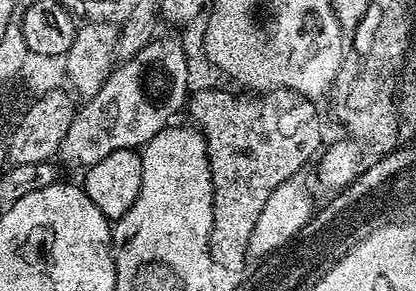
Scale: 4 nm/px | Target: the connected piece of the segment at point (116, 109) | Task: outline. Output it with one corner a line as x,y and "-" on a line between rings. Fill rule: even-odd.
171,35
165,36
162,40
153,40
150,45
141,48
131,58
124,60
122,63
116,64
115,68
111,70
109,79
105,79
105,83
101,87
101,91
97,91
97,95
86,98
76,108
75,118
73,123
69,123
69,131
65,131
65,139
61,139
61,147
57,154
58,160
63,160
65,164
71,169
79,169
78,171
86,171
91,166
101,163
101,159
105,159
105,155
113,155
113,151
121,151
122,149
133,149
136,151
142,150
145,143
149,143
149,139
153,139
153,135
157,135
157,131
167,128
176,120
175,117
186,106
189,96
189,88
187,89
187,53
174,41

